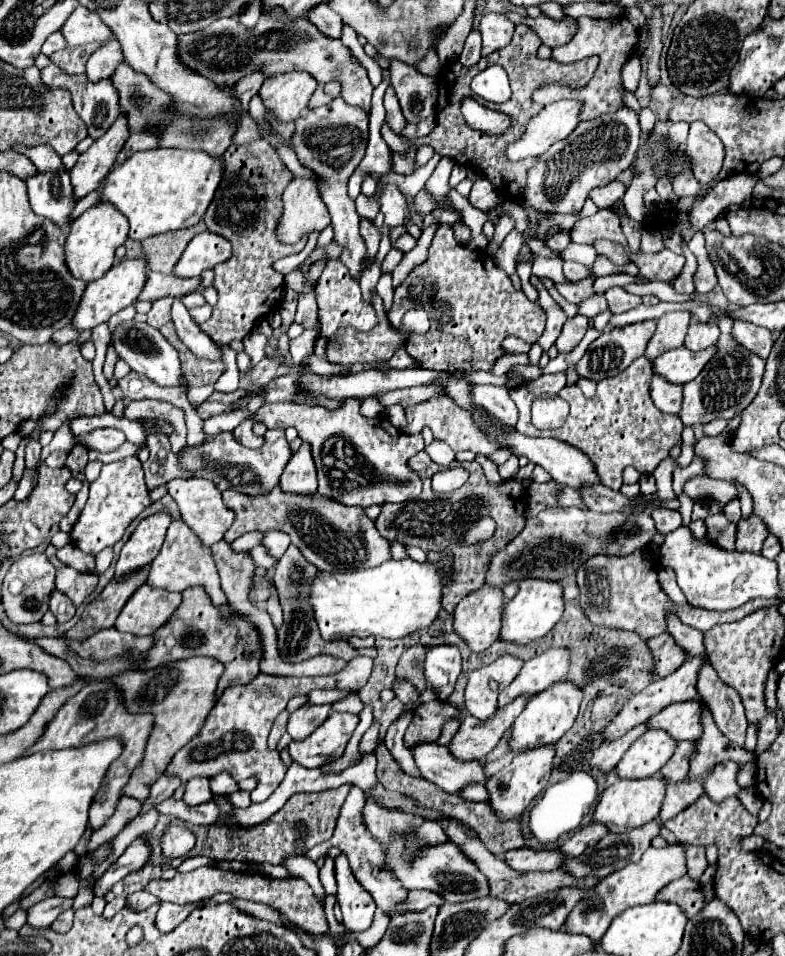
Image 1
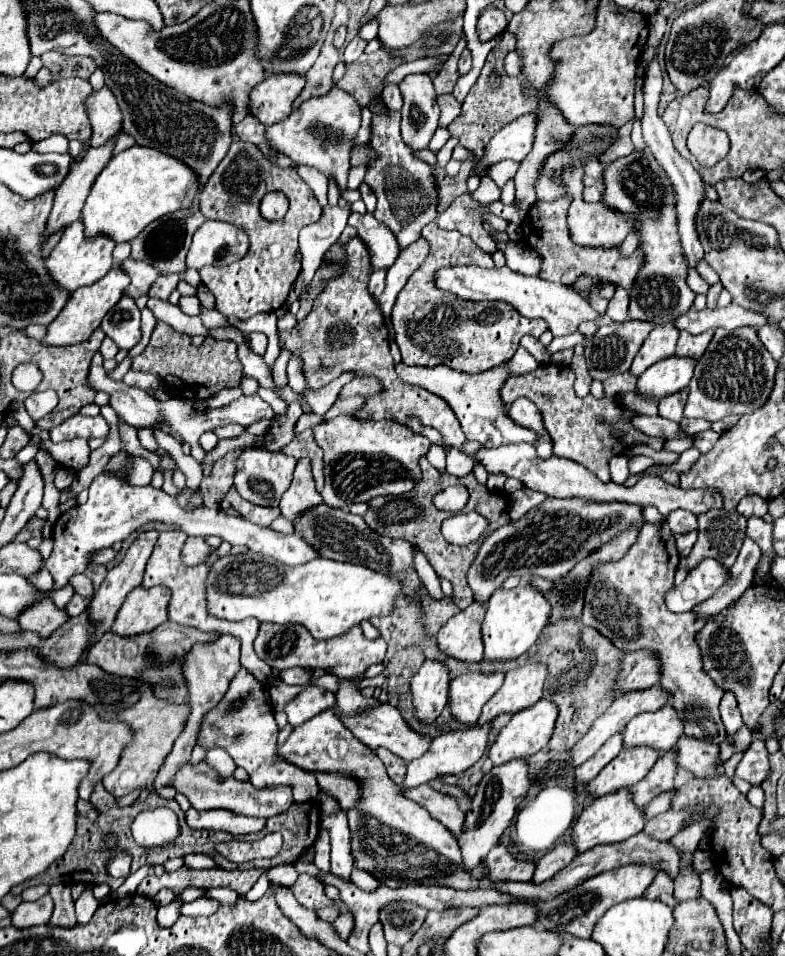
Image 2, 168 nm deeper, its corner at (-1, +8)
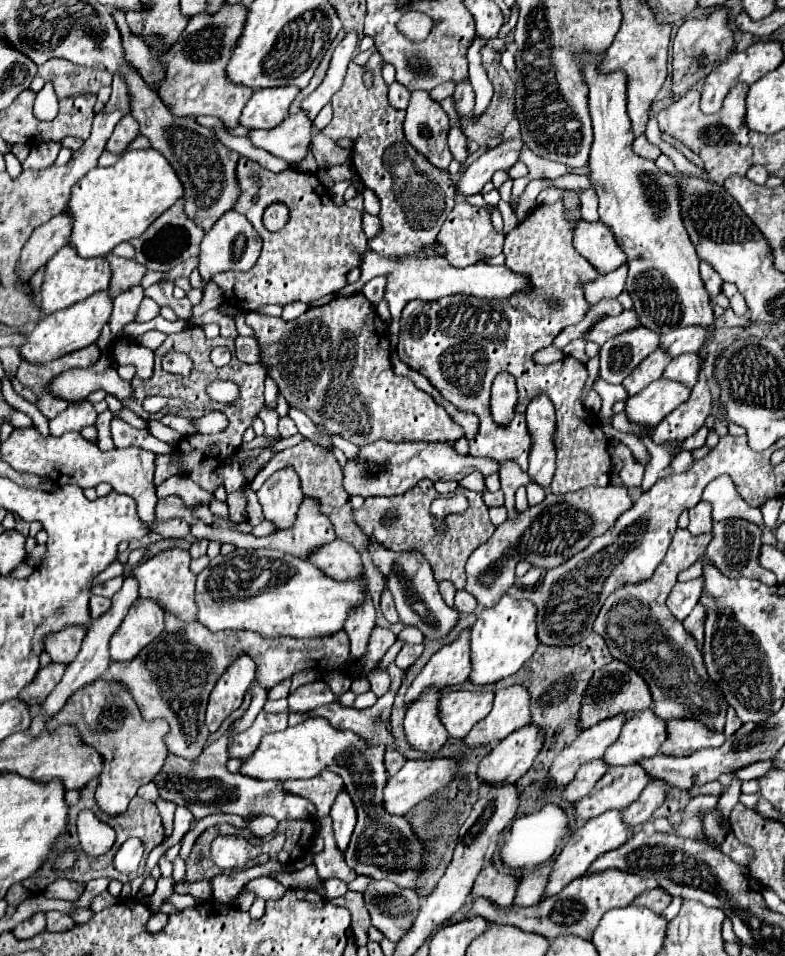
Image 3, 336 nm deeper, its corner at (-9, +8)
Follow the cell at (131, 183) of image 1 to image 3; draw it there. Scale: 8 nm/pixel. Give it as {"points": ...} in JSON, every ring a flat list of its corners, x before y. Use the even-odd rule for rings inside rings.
{"points":[[128,150,110,168,92,168,72,188,66,212,72,216,68,244,82,258,106,256,114,246,140,236,166,208,182,198,182,184,170,162,150,150]]}

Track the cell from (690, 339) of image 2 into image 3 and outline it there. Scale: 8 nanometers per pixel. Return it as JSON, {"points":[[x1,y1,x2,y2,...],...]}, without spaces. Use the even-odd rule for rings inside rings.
{"points":[[692,352,692,354,686,354,686,356,674,358,666,366,666,372,662,374,662,378,672,380,672,382,680,382,680,384,692,388,694,380,698,378,698,356]]}

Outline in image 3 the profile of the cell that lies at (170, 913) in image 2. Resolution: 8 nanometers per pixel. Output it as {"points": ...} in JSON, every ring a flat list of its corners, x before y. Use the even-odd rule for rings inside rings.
{"points":[[158,912,158,914,154,914,154,916,146,922,146,930,148,930,150,934,156,934,156,932,160,932,160,930,166,926,166,922,168,922,168,914]]}

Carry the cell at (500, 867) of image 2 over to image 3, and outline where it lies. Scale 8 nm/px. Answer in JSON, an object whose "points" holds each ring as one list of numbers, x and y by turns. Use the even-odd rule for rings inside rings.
{"points":[[486,864,486,868,482,868,474,882,472,900,486,898,496,908,508,908,510,900,514,898,514,884,518,882,512,876,498,874,498,870,492,864]]}

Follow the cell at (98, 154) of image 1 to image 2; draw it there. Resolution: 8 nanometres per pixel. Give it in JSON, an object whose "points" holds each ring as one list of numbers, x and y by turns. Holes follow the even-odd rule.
{"points":[[118,134,112,136,106,144,98,146,98,148,90,146,86,150,86,154,82,156,82,160,78,160,76,164,70,166,66,180,56,190,54,208,48,218,48,234,54,234,56,230,72,224,74,220,80,220,84,200,86,200,94,180,98,178,102,168,112,158,116,138,118,138]]}

